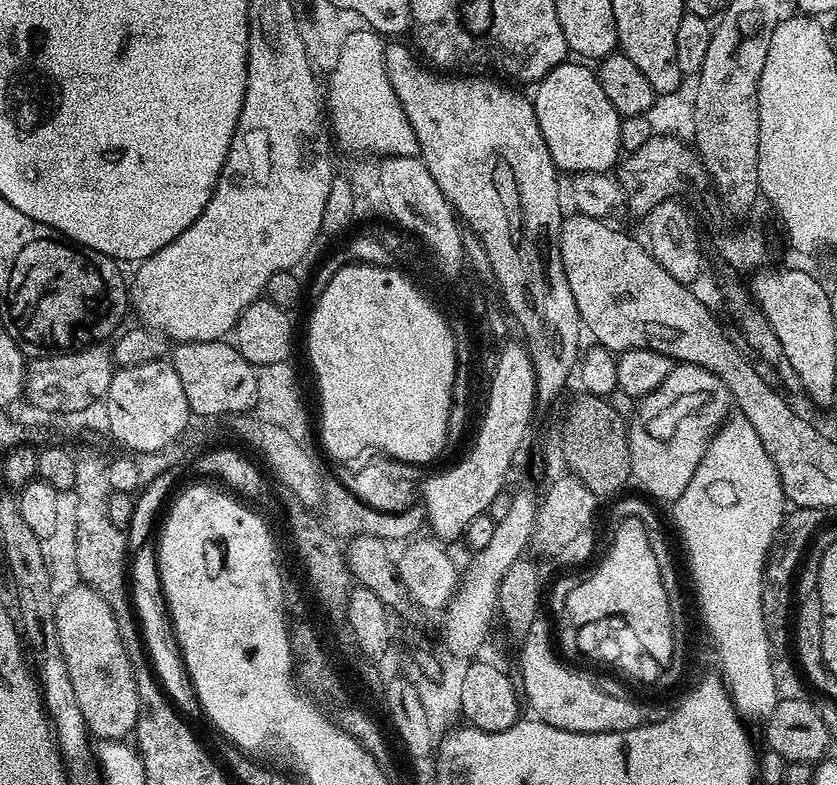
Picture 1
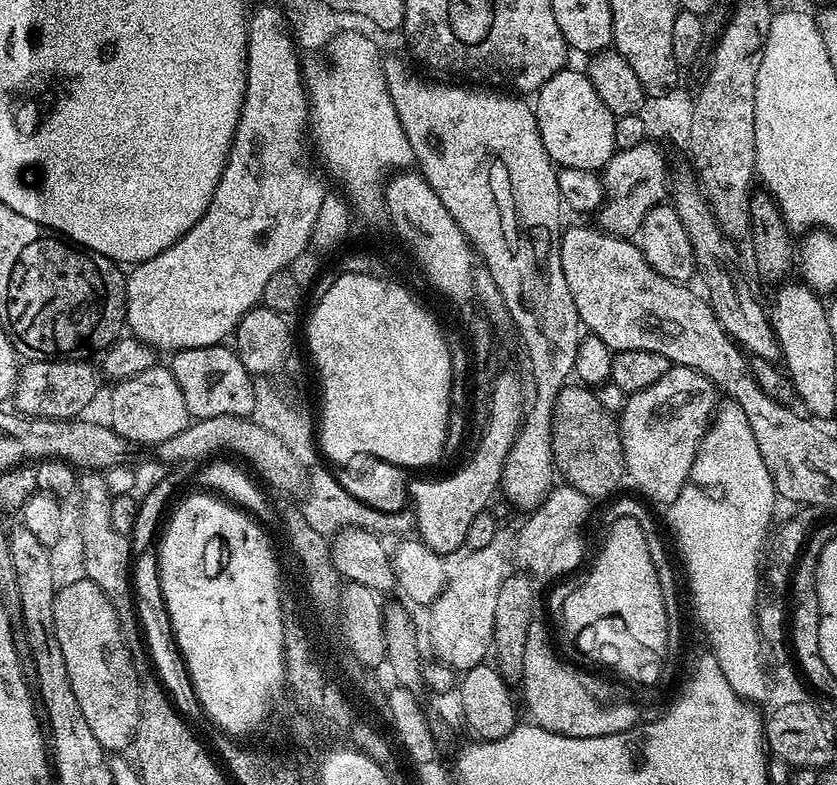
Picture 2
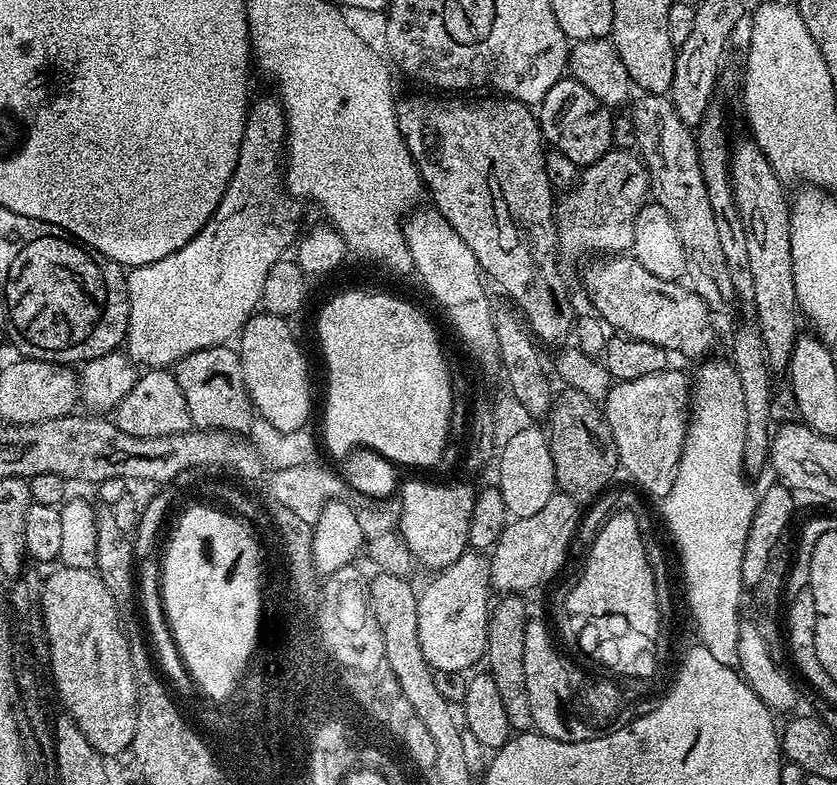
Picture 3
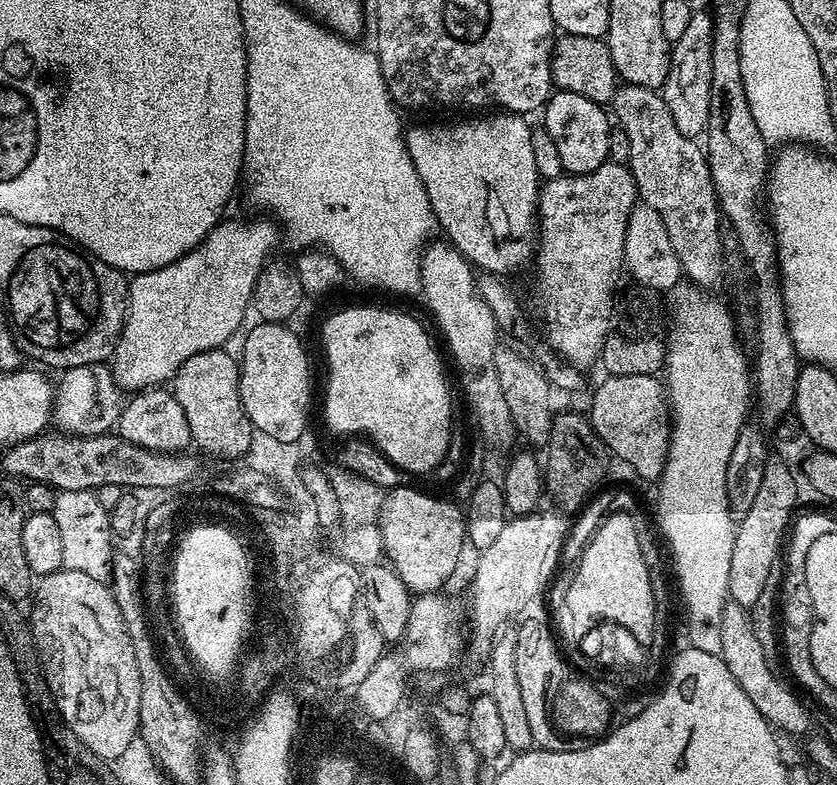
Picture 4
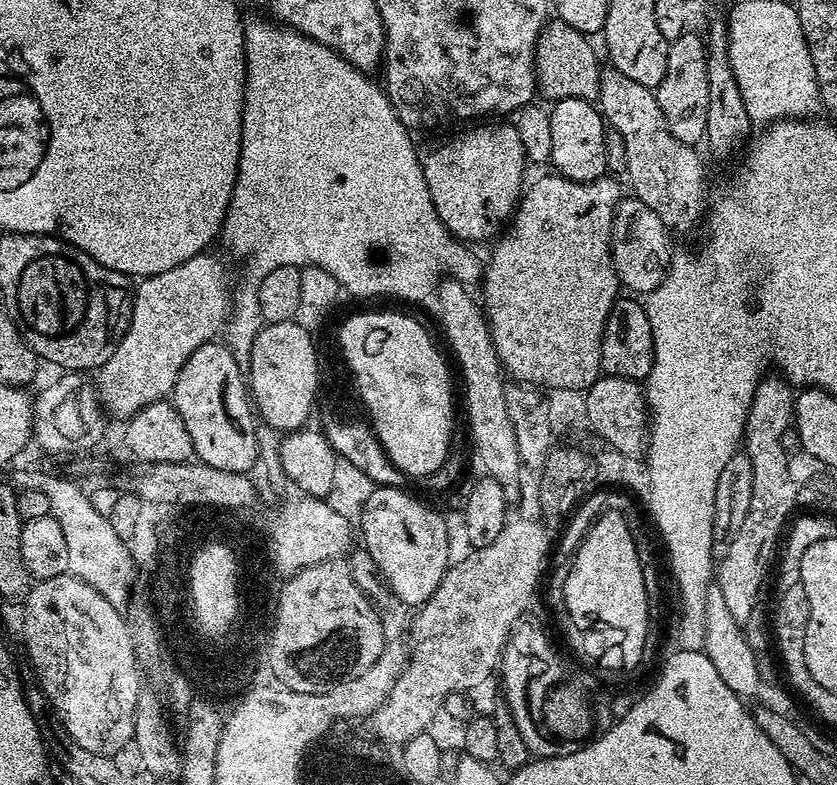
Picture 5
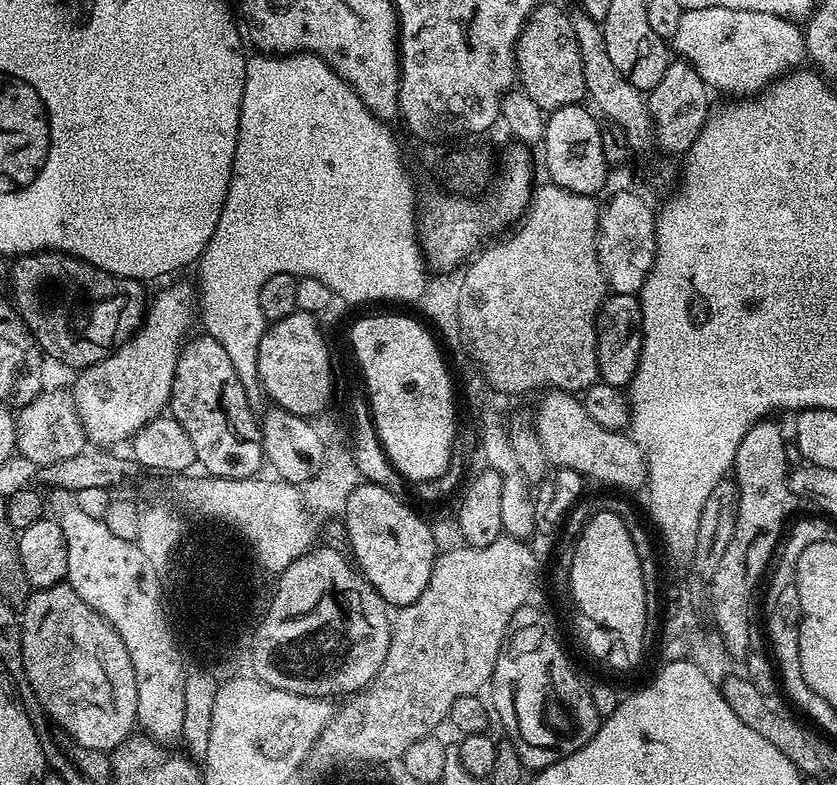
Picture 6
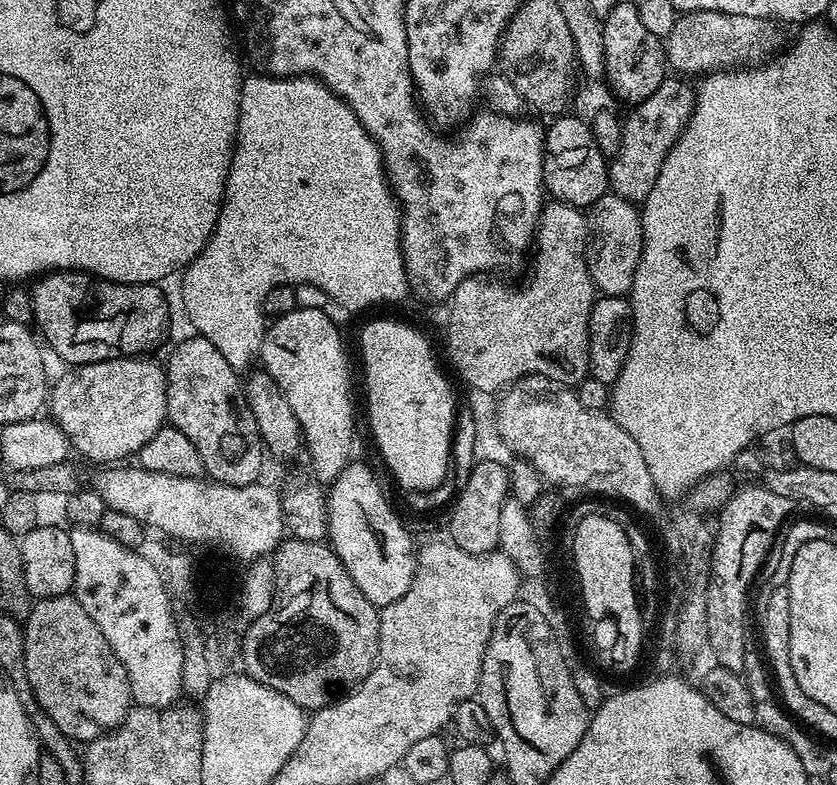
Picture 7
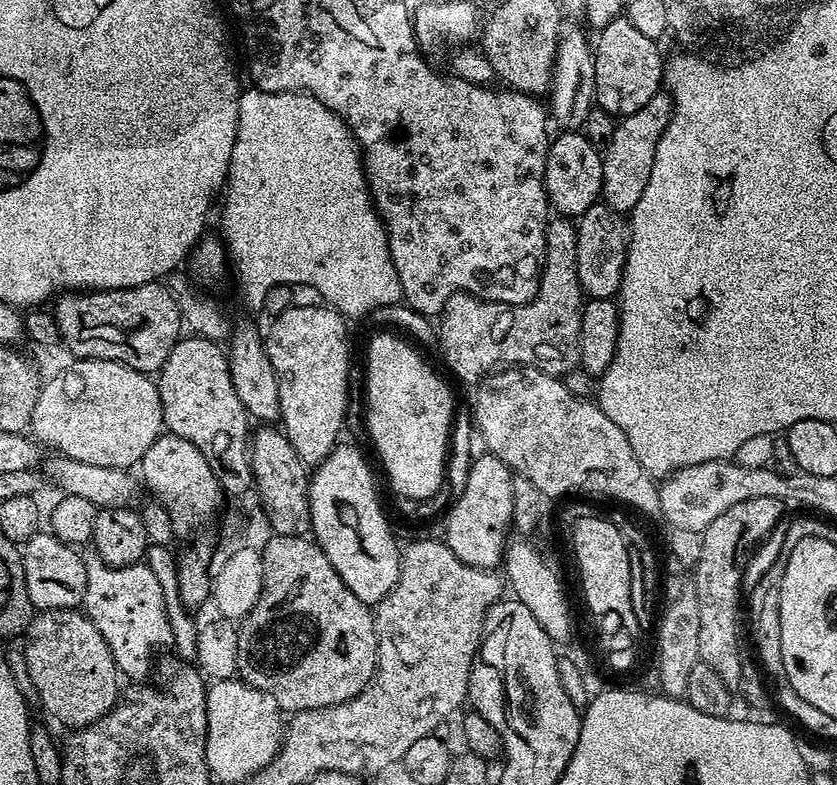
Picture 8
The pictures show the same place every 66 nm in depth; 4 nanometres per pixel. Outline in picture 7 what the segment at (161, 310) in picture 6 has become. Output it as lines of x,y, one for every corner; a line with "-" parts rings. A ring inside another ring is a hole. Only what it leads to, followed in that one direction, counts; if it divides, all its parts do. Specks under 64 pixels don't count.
118,356
115,360
103,360
93,364
82,364
68,373
50,388
51,419
59,424
66,434
69,445
76,448
88,460
97,460
97,465
108,466
113,462
124,462
127,456
135,457
142,445
160,428
165,427
168,415
166,386
168,377
165,369
152,360
140,356

